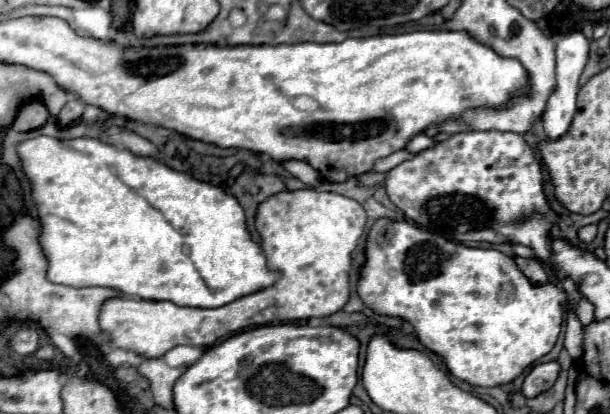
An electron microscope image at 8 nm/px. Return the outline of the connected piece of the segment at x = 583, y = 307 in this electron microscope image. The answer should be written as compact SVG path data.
M581 298L575 308L575 313L583 326L589 325L593 320L594 305L585 298Z

